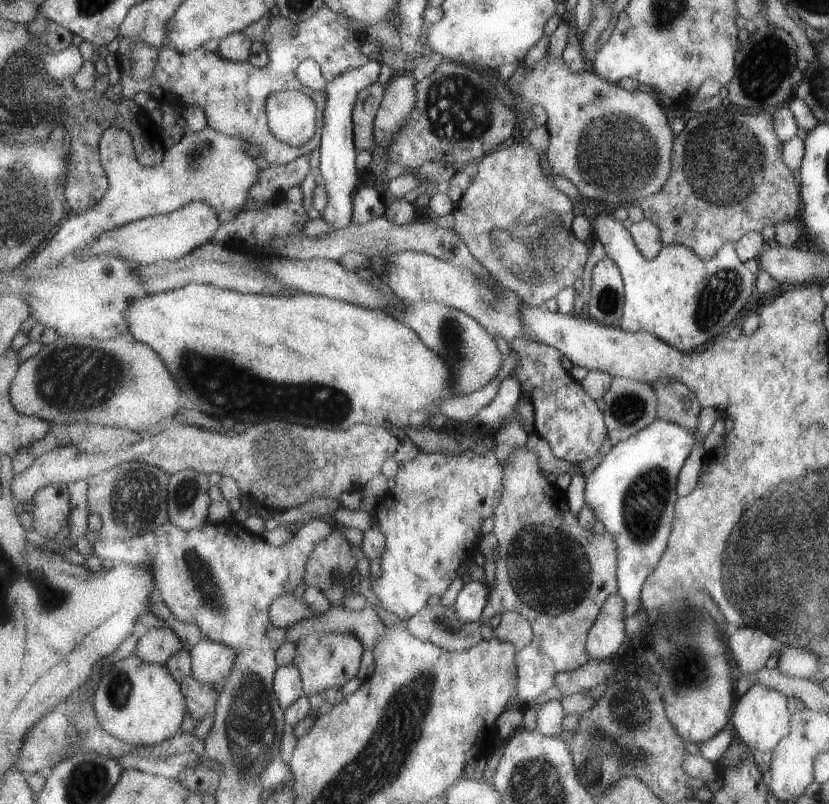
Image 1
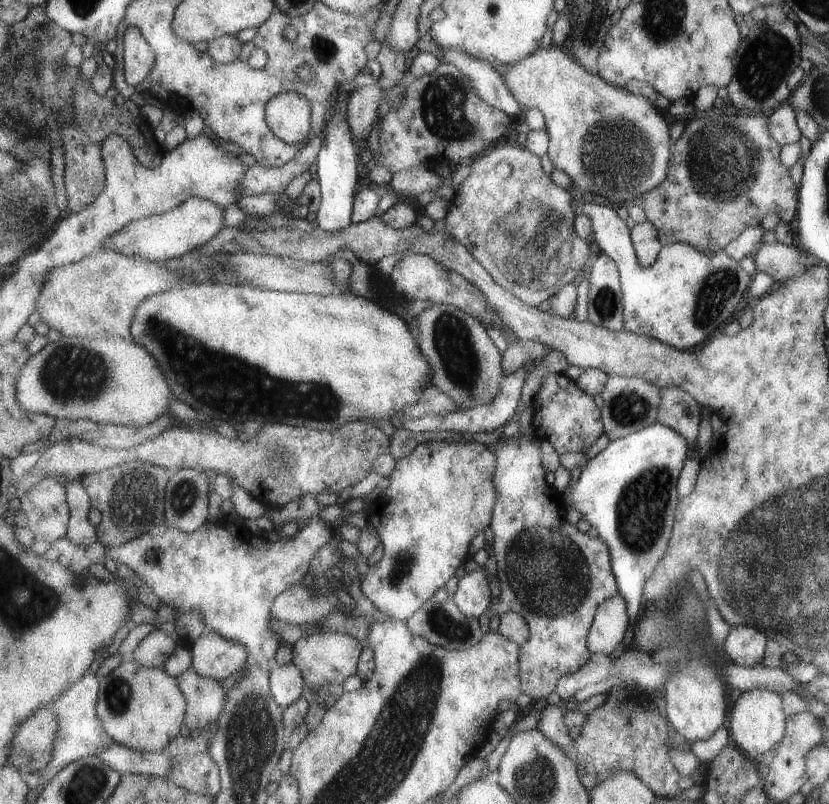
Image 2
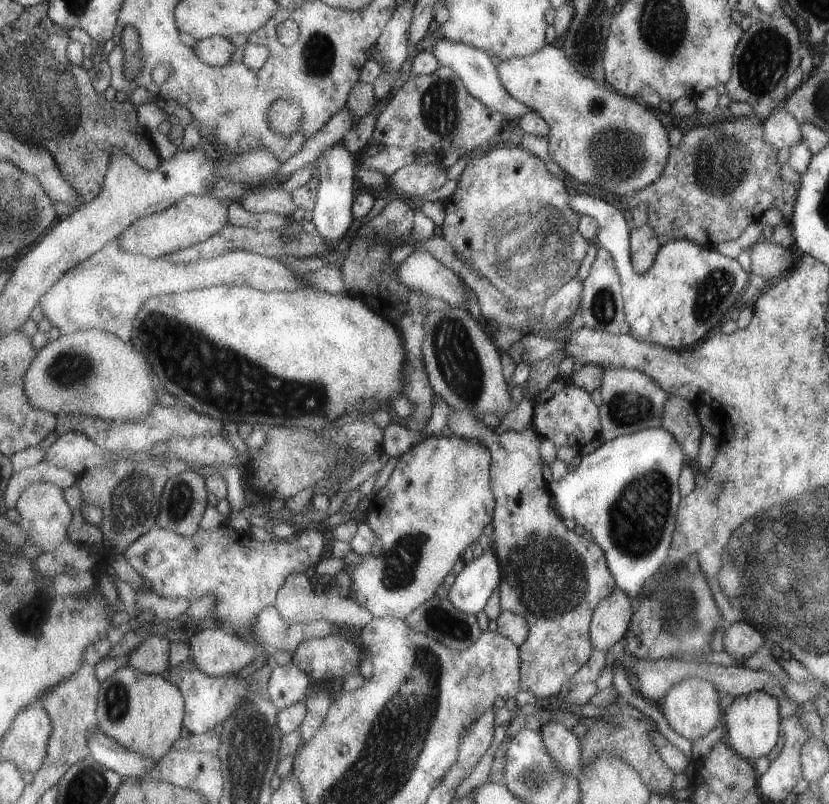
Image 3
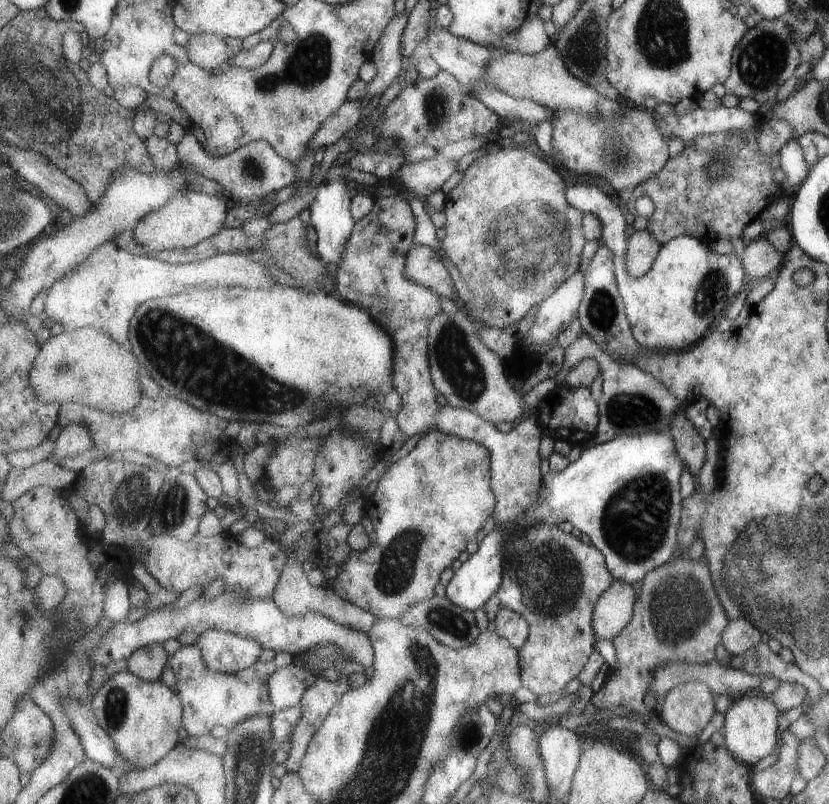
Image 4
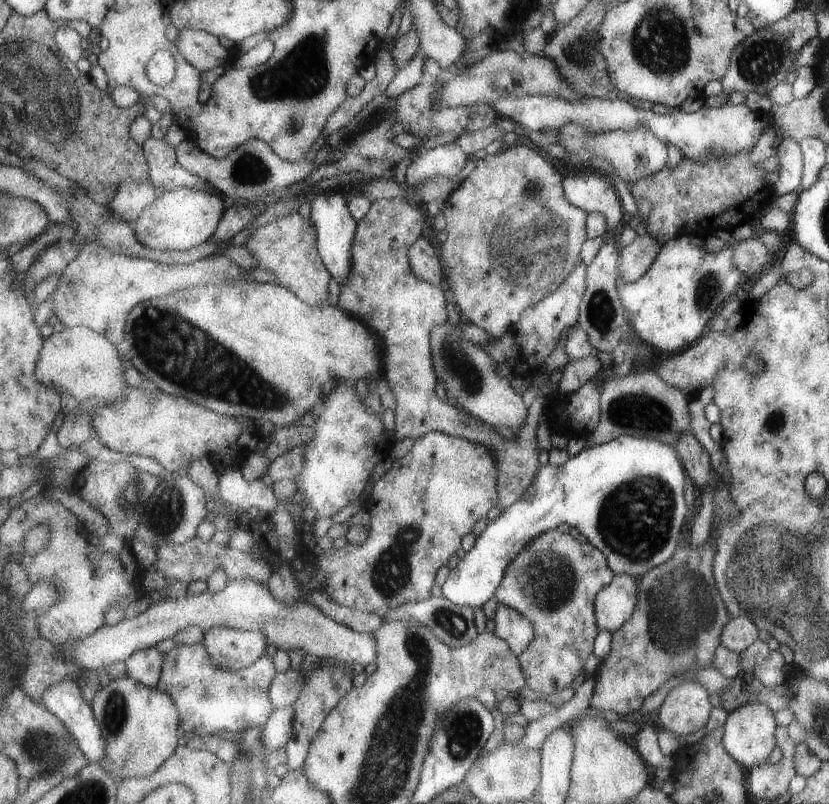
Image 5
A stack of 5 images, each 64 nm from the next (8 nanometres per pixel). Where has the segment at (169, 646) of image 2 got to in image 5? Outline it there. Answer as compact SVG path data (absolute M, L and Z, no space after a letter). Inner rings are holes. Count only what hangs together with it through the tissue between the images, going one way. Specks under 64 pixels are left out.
M157 648L141 650L127 660L127 676L143 686L159 688L163 664L165 664L165 654L159 652Z

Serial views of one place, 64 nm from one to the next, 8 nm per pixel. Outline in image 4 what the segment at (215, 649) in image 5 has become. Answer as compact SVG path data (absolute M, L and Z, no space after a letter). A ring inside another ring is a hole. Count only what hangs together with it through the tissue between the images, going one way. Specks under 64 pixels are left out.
M217 628L203 632L195 644L201 648L207 668L223 674L237 674L255 666L263 652L257 638Z

